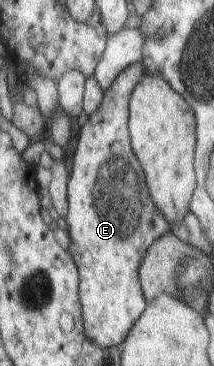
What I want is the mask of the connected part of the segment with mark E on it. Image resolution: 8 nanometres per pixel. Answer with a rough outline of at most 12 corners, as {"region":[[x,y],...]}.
{"region":[[127,67],[83,122],[66,218],[88,336],[124,343],[173,230],[131,130]]}

